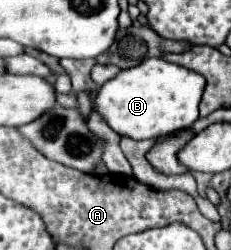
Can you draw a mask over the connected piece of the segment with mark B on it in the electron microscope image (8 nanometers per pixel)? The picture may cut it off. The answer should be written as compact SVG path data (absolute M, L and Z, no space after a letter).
M161 57L143 59L137 67L123 69L115 79L101 85L97 93L97 111L119 135L131 139L157 139L185 129L199 119L199 101L205 89L203 75Z

